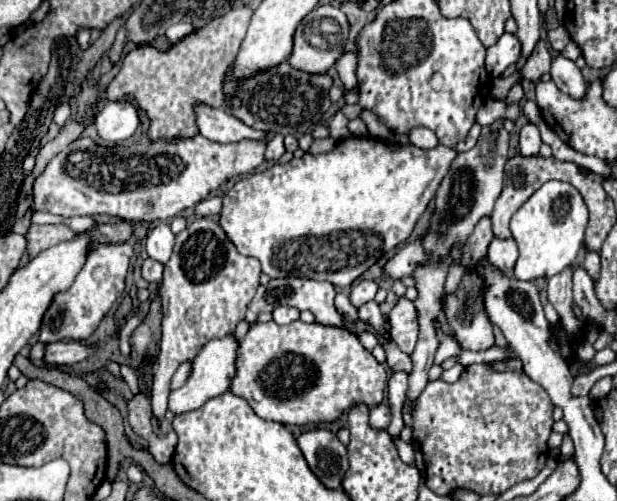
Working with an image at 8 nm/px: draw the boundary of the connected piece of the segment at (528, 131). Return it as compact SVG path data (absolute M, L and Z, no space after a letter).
M528 122L528 124L520 130L520 154L522 154L522 156L534 156L534 154L538 154L540 144L542 144L542 140L540 140L538 128Z

